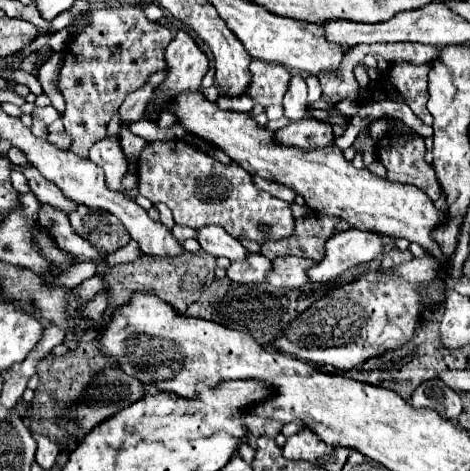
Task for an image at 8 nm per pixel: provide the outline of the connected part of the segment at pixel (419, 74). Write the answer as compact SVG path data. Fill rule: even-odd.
M393 61L389 69L395 87L405 97L405 103L413 109L417 117L421 117L421 111L427 103L427 73L429 65L411 65L407 61Z

